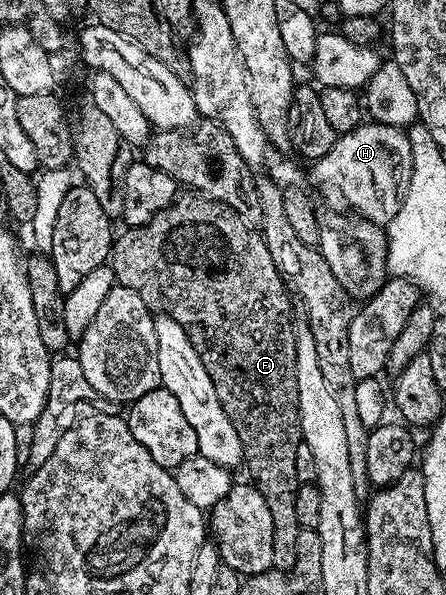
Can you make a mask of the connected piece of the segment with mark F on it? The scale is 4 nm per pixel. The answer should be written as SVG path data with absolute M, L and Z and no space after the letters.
M185 192L172 206L163 208L146 226L130 226L116 235L111 265L116 285L131 288L151 312L161 309L187 332L191 344L215 384L215 392L235 428L245 453L243 462L253 473L252 485L267 500L275 524L273 569L290 570L299 560L297 541L302 527L295 520L295 492L299 485L295 456L301 441L299 384L295 380L295 321L289 315L290 291L275 268L264 237L222 204L201 192Z

